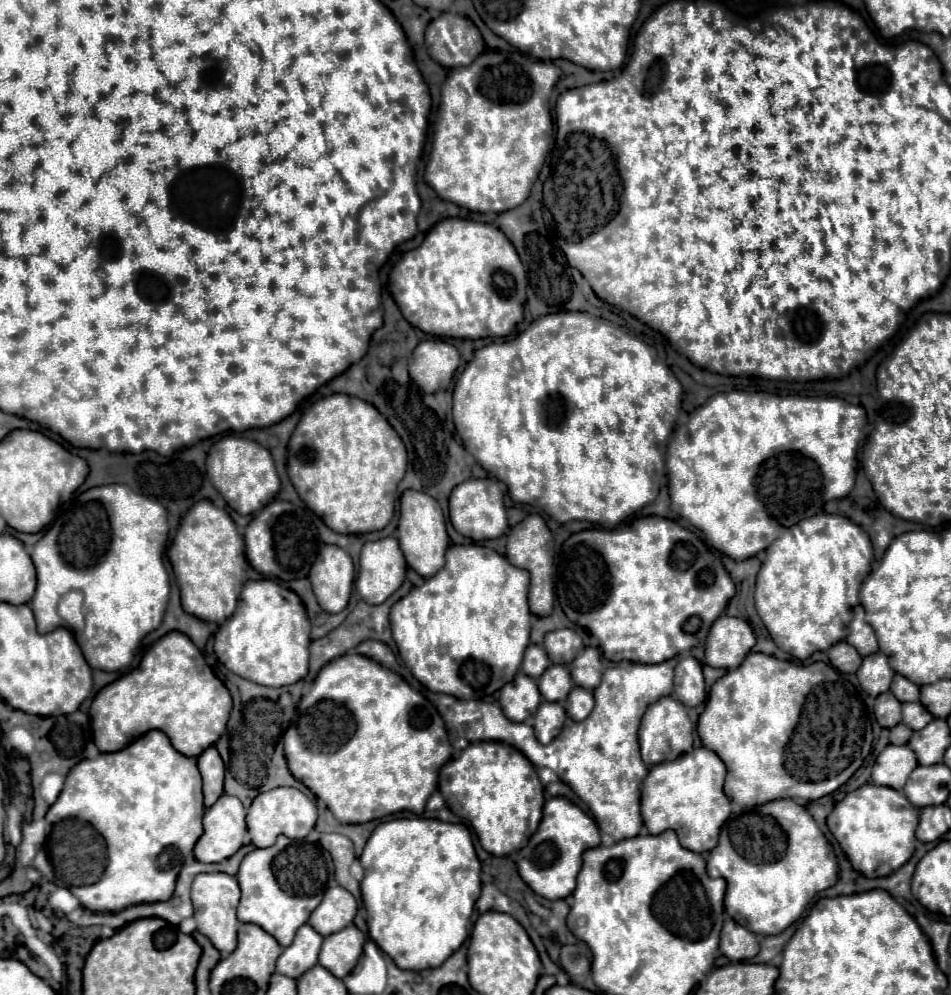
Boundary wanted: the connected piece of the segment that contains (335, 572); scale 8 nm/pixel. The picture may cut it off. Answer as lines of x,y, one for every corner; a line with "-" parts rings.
324,545
308,579
320,607
328,613
340,613
348,605
354,583
354,565
350,555
336,545

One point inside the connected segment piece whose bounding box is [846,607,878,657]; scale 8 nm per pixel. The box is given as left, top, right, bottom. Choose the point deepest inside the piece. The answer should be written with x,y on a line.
861,635

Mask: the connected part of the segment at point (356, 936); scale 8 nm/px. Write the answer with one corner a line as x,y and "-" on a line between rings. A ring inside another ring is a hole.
350,925
338,933
332,933
330,937
324,937
318,963
330,969
334,977
342,979
346,977
346,973
350,973
350,969
354,969
358,957
362,955
362,945
364,945
362,931

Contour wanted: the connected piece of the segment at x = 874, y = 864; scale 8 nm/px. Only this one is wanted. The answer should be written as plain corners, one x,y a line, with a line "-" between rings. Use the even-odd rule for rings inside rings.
866,783
860,789
848,793
828,815
828,827
842,851
850,859
852,867
868,879
886,877
912,857
916,825
918,811
910,805
910,801
906,801
906,795
902,791
878,787
874,783

